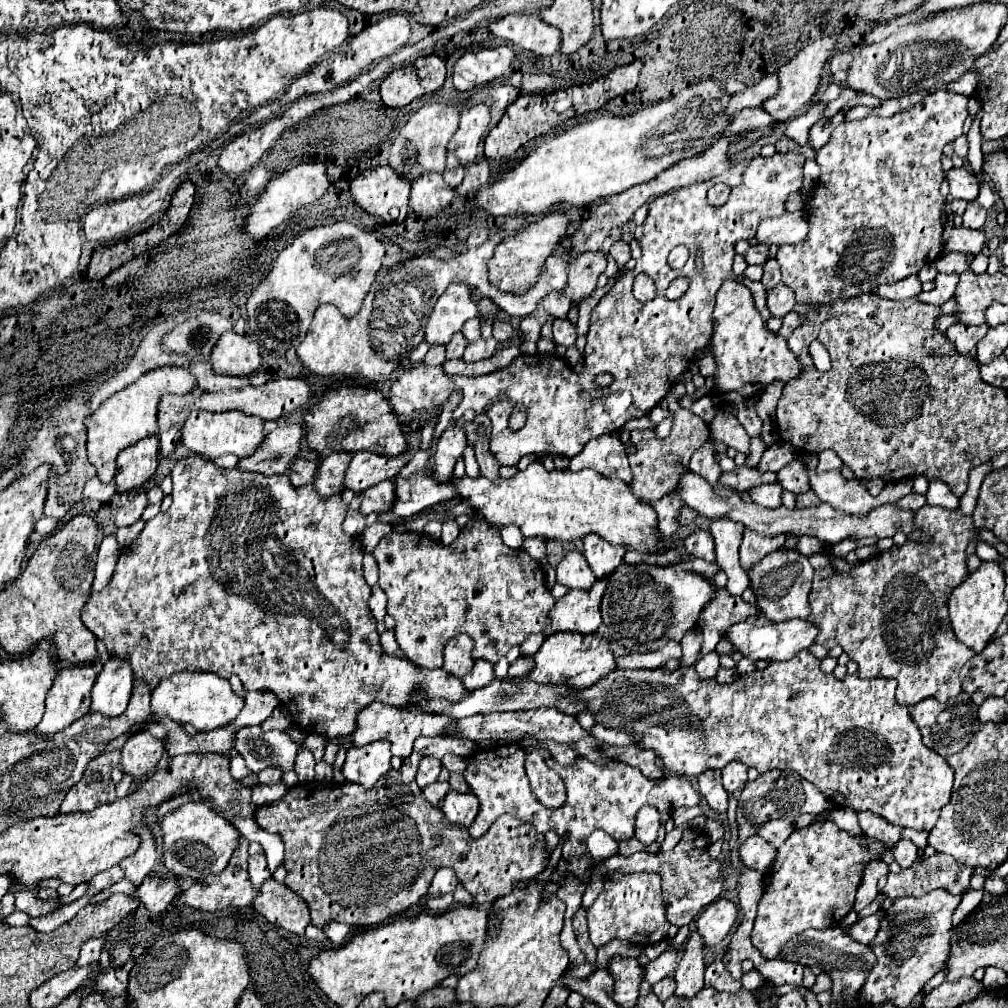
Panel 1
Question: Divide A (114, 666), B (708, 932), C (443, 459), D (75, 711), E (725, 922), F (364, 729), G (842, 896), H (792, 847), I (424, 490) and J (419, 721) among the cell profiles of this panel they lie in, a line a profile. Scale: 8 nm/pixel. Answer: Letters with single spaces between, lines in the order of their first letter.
A
B E
C
D
F J
G H
I

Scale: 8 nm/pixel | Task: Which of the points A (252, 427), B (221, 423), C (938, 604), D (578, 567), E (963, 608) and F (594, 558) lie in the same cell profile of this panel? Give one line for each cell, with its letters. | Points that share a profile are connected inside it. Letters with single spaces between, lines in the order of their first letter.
A B
C
D
E
F

